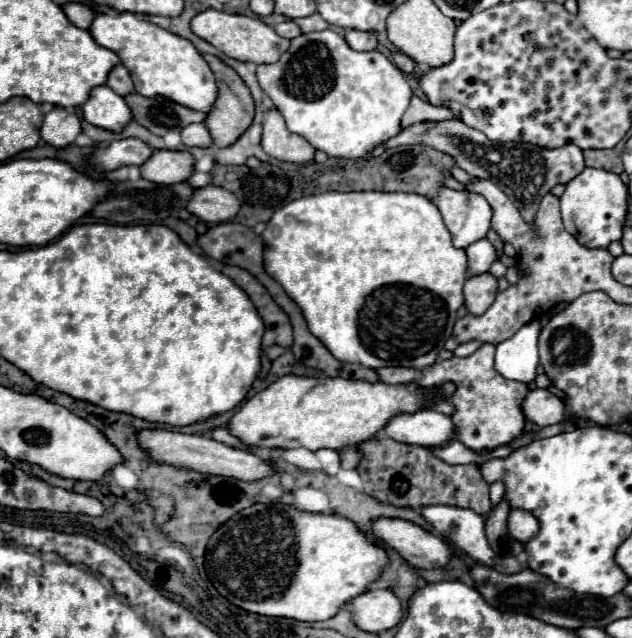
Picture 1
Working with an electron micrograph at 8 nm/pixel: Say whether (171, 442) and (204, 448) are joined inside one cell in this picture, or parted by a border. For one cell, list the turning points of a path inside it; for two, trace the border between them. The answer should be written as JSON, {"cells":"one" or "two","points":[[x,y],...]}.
{"cells":"one","points":[[188,443]]}

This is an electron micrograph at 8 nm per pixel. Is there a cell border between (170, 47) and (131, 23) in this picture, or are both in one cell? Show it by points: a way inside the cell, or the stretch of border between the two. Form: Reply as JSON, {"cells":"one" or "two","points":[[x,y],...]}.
{"cells":"one","points":[[161,34]]}

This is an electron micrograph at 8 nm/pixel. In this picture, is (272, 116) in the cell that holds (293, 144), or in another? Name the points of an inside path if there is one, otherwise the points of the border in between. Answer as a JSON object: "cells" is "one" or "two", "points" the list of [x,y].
{"cells":"one","points":[[290,146]]}

